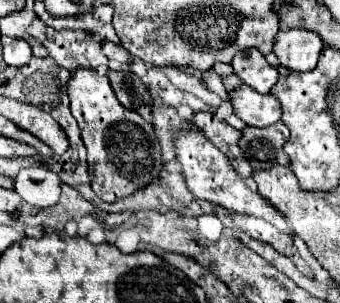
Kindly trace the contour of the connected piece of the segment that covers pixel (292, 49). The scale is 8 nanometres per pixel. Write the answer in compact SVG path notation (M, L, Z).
M301 28L279 30L273 46L273 52L279 58L281 66L297 72L313 70L317 66L321 50L323 50L323 40L315 32Z

